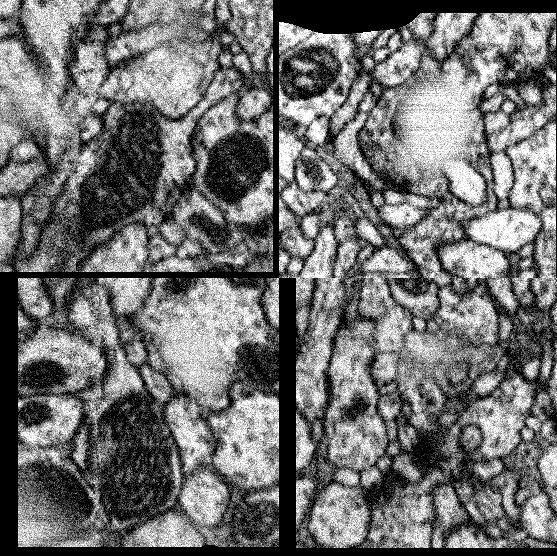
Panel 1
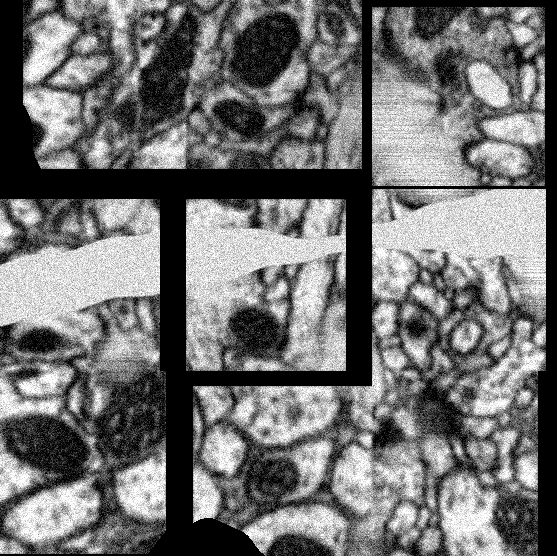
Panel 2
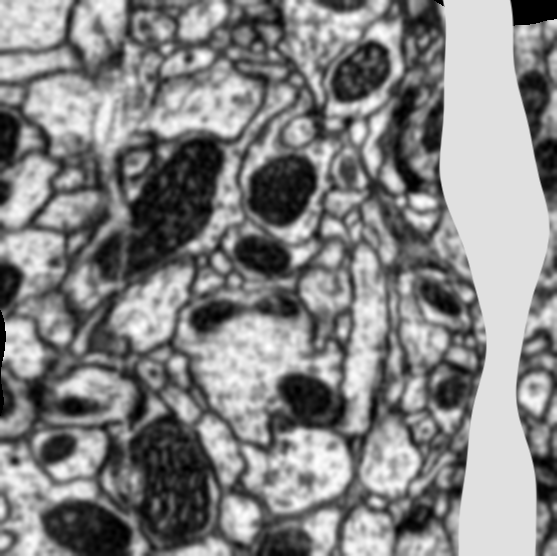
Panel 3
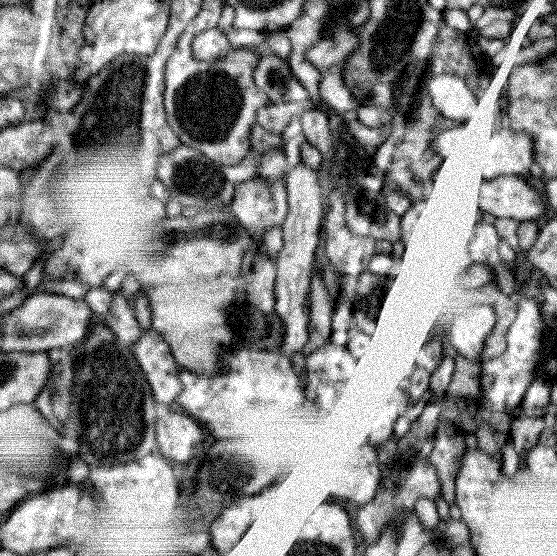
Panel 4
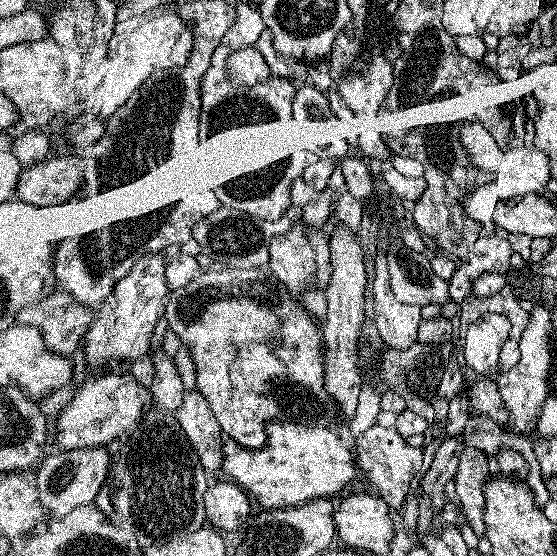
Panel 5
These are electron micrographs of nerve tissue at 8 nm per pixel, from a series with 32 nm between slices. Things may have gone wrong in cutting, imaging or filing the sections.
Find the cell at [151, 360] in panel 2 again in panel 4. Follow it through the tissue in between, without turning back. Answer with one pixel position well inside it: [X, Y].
[121, 319]

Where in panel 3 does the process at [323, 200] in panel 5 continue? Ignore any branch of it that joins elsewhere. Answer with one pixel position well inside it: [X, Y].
[329, 258]

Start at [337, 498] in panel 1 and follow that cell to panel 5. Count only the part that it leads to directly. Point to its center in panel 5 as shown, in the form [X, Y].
[364, 524]

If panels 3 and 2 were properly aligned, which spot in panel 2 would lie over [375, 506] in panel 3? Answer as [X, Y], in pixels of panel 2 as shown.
[367, 445]

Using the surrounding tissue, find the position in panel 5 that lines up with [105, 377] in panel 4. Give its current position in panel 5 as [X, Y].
[159, 458]

